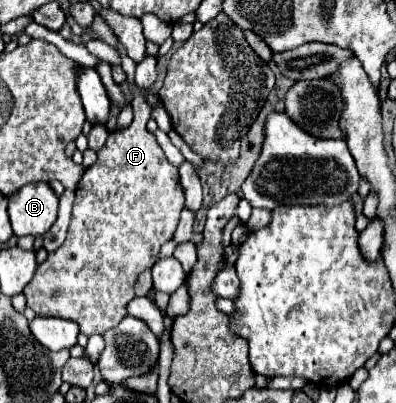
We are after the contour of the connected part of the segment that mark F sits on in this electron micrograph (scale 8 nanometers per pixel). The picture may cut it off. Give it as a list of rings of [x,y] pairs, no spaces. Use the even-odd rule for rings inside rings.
[[[120,42],[116,44],[116,50],[118,54],[122,54],[120,66],[126,72],[126,82],[132,92],[130,103],[134,120],[128,128],[118,128],[108,134],[106,144],[98,150],[96,164],[86,168],[82,180],[78,182],[66,242],[56,252],[48,254],[46,262],[36,268],[34,280],[24,290],[28,306],[38,316],[58,316],[64,320],[72,320],[86,336],[104,334],[104,330],[118,326],[128,316],[126,306],[136,296],[134,286],[138,276],[156,264],[162,244],[172,240],[180,220],[180,212],[184,210],[184,192],[178,182],[178,168],[166,160],[154,134],[146,130],[146,122],[151,118],[151,108],[134,82],[136,62],[128,58]]]

